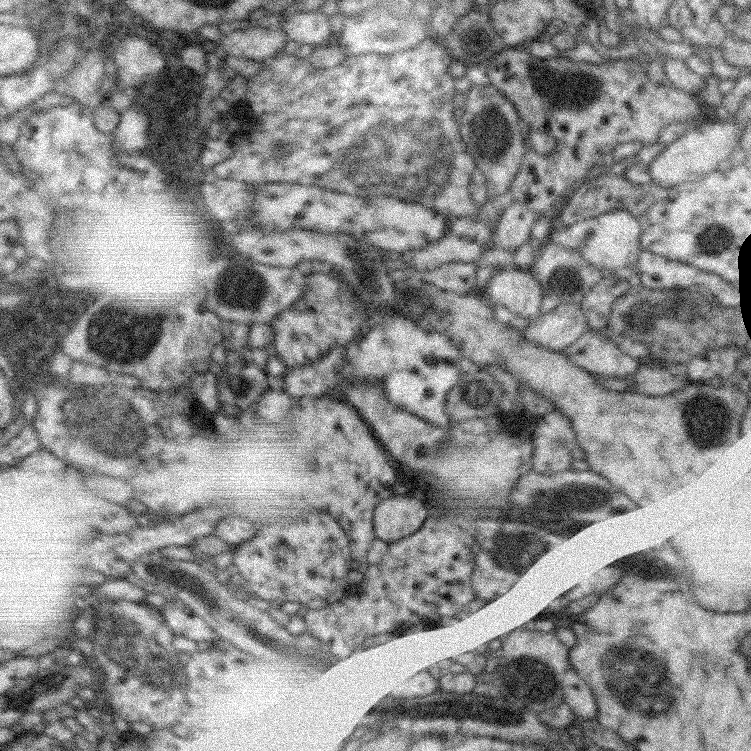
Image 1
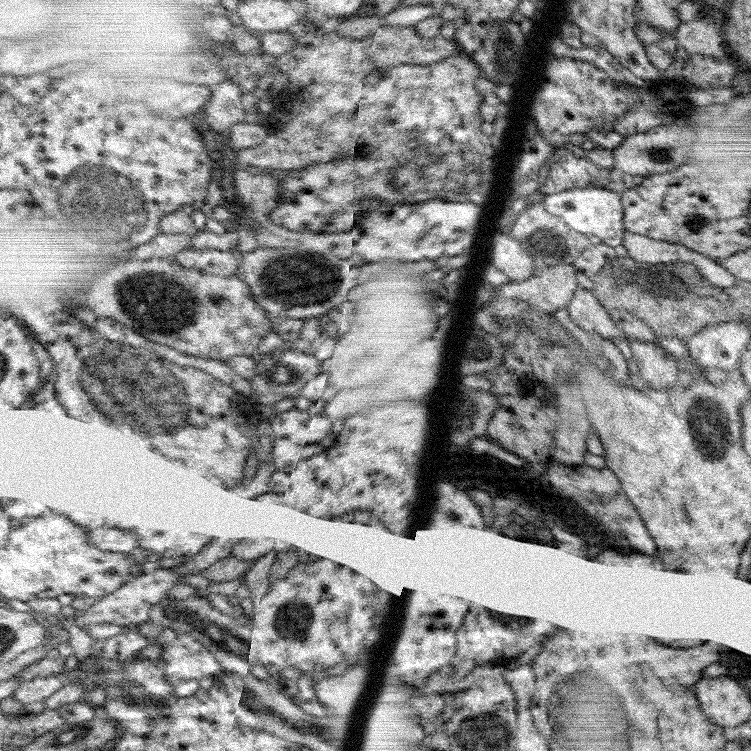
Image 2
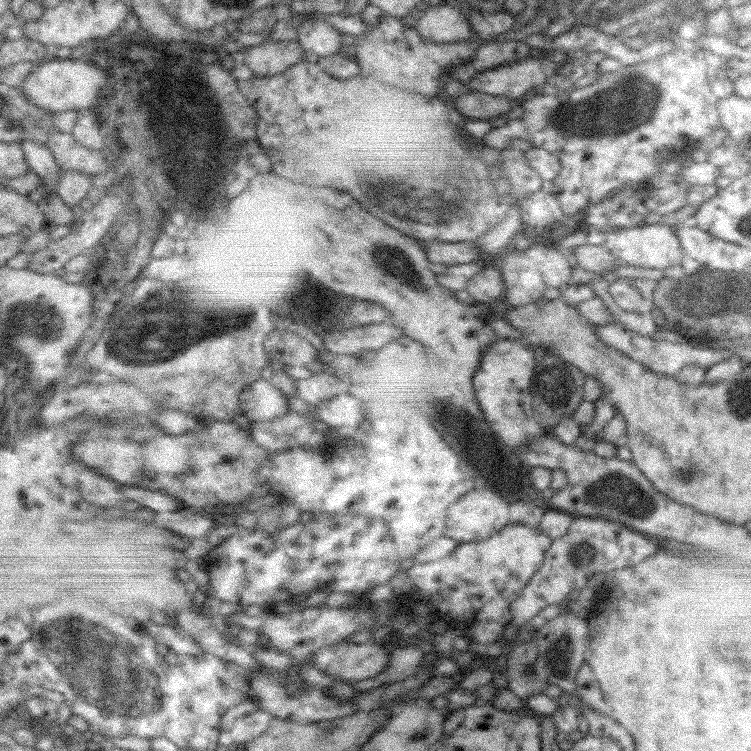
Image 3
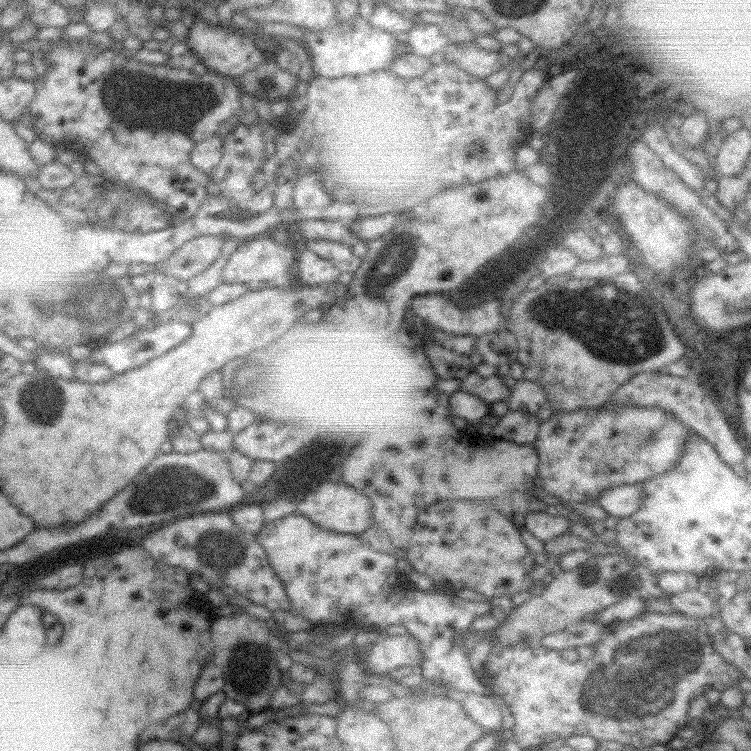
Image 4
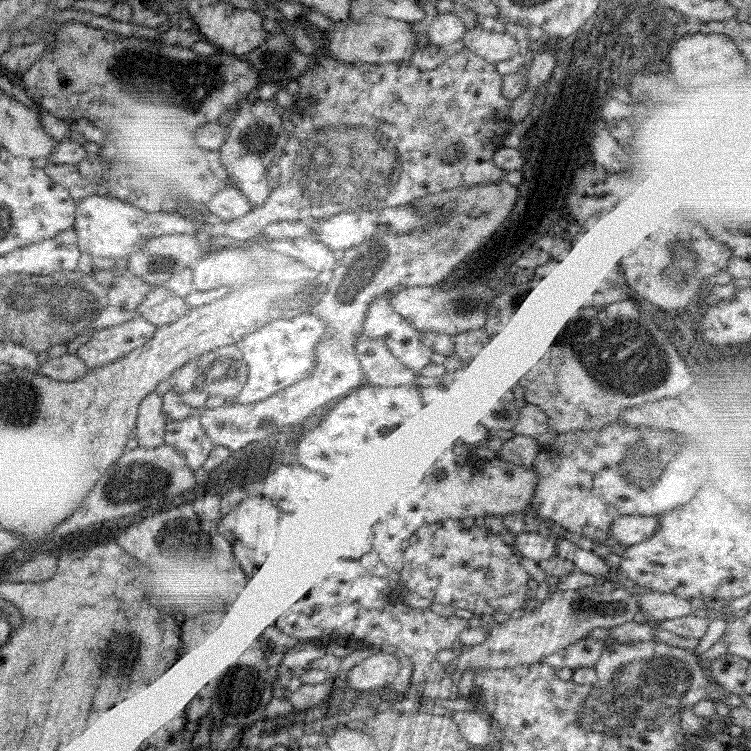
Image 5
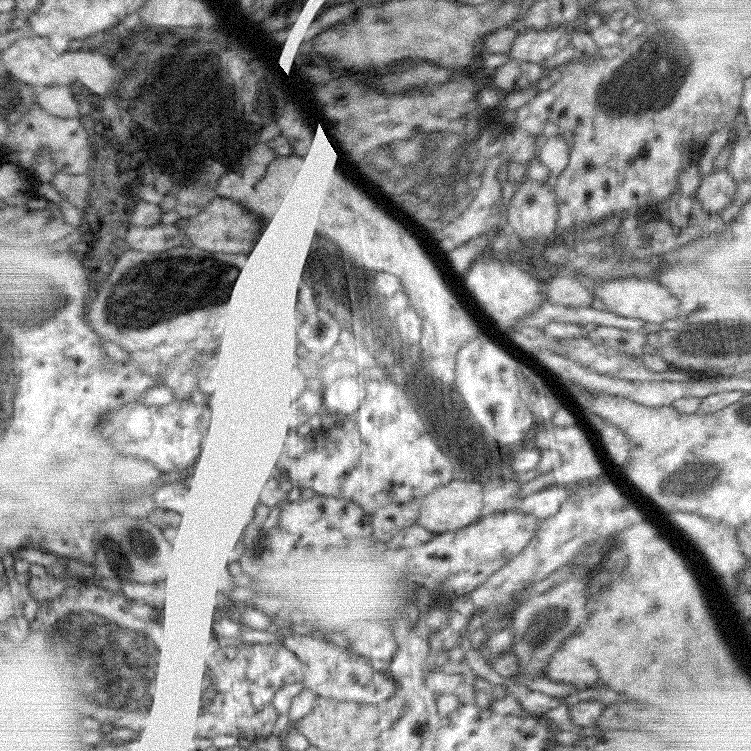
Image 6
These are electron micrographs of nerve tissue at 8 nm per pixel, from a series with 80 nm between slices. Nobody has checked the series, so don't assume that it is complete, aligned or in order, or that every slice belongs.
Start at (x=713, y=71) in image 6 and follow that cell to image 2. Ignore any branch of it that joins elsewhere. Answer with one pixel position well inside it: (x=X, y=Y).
(x=557, y=95)

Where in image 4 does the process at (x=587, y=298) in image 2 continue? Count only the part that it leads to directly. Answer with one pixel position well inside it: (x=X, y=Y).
(x=137, y=350)

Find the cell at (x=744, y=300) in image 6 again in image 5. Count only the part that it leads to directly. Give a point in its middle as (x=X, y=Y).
(x=62, y=255)

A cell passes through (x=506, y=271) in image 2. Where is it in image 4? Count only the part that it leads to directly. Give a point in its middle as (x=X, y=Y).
(x=259, y=260)

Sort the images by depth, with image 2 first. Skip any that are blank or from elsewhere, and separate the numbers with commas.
2, 1, 5, 4, 3, 6

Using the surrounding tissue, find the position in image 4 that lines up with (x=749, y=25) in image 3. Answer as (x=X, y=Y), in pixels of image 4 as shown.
(x=0, y=8)

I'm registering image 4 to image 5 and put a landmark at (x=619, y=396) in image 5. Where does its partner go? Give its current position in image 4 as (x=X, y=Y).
(x=618, y=368)

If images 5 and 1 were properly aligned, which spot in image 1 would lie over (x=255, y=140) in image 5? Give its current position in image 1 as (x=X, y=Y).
(x=495, y=135)

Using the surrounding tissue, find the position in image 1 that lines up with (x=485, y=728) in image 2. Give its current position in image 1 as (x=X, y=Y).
(x=527, y=673)

